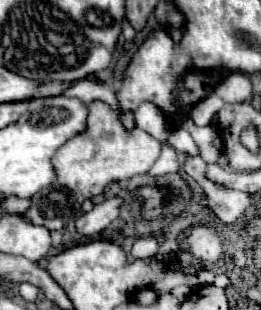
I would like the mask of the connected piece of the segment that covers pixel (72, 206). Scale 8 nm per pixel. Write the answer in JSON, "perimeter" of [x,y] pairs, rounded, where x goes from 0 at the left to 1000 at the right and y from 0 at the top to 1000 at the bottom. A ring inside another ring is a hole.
{"perimeter":[[[341,329],[333,426],[272,445],[241,465],[211,510],[203,535],[218,548],[218,600],[157,613],[126,632],[126,665],[88,690],[126,723],[165,723],[188,742],[249,735],[280,703],[310,690],[310,658],[326,639],[395,626],[402,600],[425,587],[487,587],[525,561],[563,561],[571,542],[617,497],[617,458],[548,426],[540,413],[479,413],[441,361],[410,335]]]}

